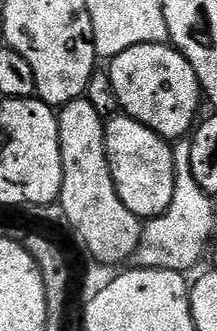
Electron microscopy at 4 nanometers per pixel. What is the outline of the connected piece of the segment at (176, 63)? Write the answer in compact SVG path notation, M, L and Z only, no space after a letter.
M146 42L143 46L134 46L110 59L109 66L113 92L122 113L137 119L168 140L186 139L194 131L200 117L199 77L187 63L186 56L179 53L174 46Z

